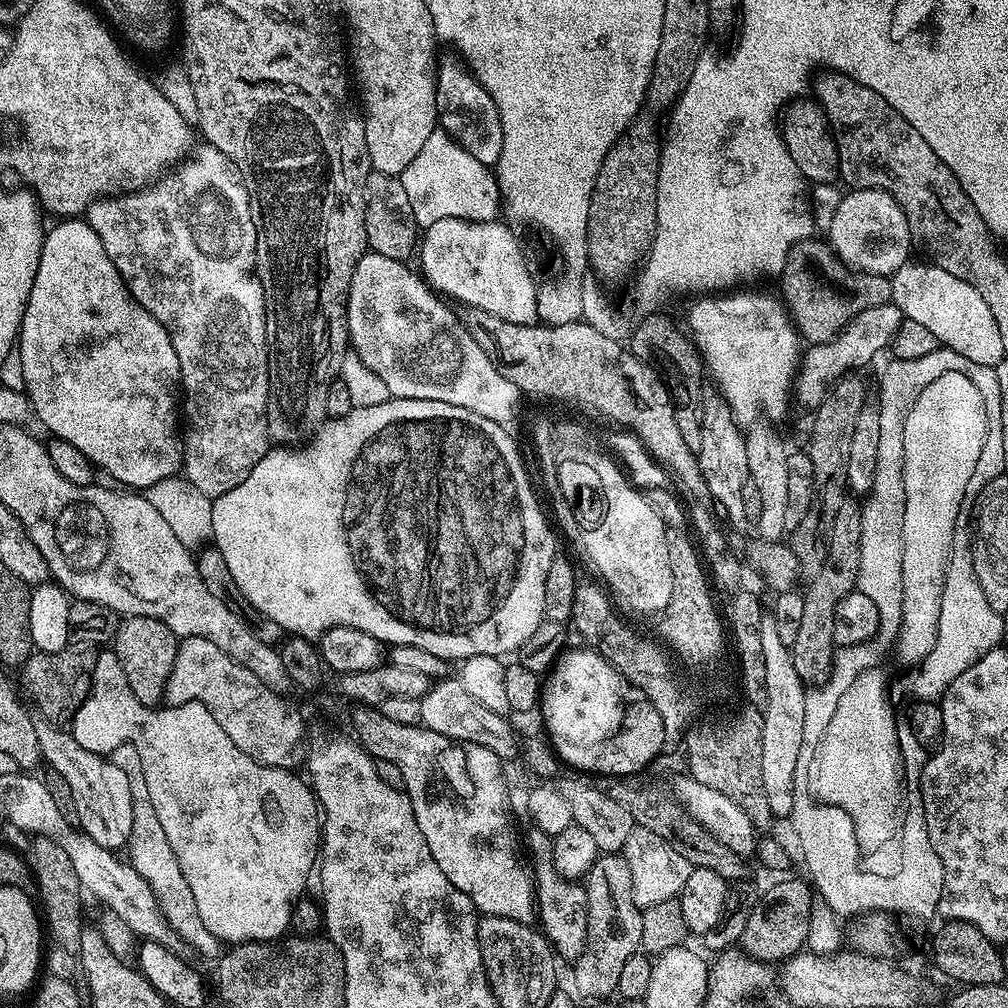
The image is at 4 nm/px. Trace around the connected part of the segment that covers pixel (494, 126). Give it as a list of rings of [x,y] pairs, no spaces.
[[[441,63],[438,68],[436,111],[439,127],[443,128],[456,143],[461,144],[467,152],[474,154],[478,162],[494,166],[502,150],[500,115],[490,94],[476,81],[476,77],[467,67],[456,64]]]

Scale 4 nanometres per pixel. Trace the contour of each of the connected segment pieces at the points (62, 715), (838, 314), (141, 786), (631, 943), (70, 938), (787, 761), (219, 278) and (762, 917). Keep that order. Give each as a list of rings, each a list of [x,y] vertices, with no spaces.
[[[74,646],[62,651],[37,651],[23,665],[24,680],[31,696],[36,700],[43,719],[57,726],[67,725],[88,696],[92,686],[93,666],[97,653],[88,646]]]
[[[816,239],[800,240],[792,245],[784,271],[778,277],[779,295],[792,327],[801,341],[809,345],[830,342],[859,312],[889,303],[892,298],[889,277],[853,270],[837,256],[827,239]]]
[[[130,742],[117,744],[120,745],[110,753],[110,759],[114,766],[118,766],[118,770],[122,770],[122,774],[126,774],[130,782],[134,810],[134,822],[126,845],[127,863],[131,864],[134,870],[138,870],[142,878],[146,878],[166,922],[170,922],[180,941],[185,945],[188,943],[194,951],[201,952],[206,959],[212,960],[211,962],[219,961],[222,955],[222,942],[214,934],[210,934],[210,930],[206,930],[206,922],[202,922],[202,917],[198,914],[198,906],[194,903],[194,894],[186,878],[182,878],[178,858],[174,858],[174,850],[166,840],[166,830],[162,830],[162,822],[158,822],[158,814],[154,814],[154,805],[150,803],[150,790],[146,790],[142,758],[138,758],[138,750],[134,750]]]
[[[597,855],[586,877],[586,891],[588,929],[584,949],[574,961],[576,973],[573,974],[572,980],[576,983],[577,997],[604,1000],[616,992],[618,978],[621,977],[627,960],[641,951],[642,910],[632,900],[630,866],[626,866],[623,855]]]
[[[35,837],[27,849],[26,864],[27,867],[28,864],[32,867],[32,872],[36,875],[36,888],[40,891],[38,904],[42,909],[47,931],[48,928],[52,931],[54,938],[52,940],[64,945],[75,954],[79,953],[80,935],[86,927],[84,916],[80,913],[82,889],[78,882],[78,874],[74,874],[74,865],[70,862],[69,856],[66,855],[66,850],[62,850],[62,846],[58,846],[58,842],[50,842],[50,838]]]
[[[771,614],[761,618],[760,636],[762,659],[765,662],[764,688],[766,704],[763,708],[762,726],[762,790],[766,790],[766,802],[770,802],[773,817],[791,817],[794,806],[794,770],[798,770],[798,754],[802,754],[802,730],[806,722],[806,698],[808,692],[804,680],[794,670],[792,650],[781,642]]]
[[[201,143],[201,148],[197,147],[187,158],[179,161],[171,170],[165,171],[155,182],[149,183],[147,186],[140,186],[137,192],[128,192],[125,196],[116,196],[117,194],[108,194],[99,200],[93,201],[86,213],[86,219],[90,227],[94,230],[94,234],[98,234],[98,238],[102,238],[102,246],[106,246],[106,254],[110,254],[110,262],[114,262],[114,266],[118,270],[118,274],[122,274],[122,278],[126,282],[126,286],[130,290],[130,294],[137,302],[147,310],[154,318],[158,318],[158,322],[162,322],[162,326],[166,330],[166,334],[170,334],[170,342],[174,342],[174,354],[178,354],[178,362],[180,363],[180,374],[182,377],[182,388],[188,391],[188,429],[182,432],[182,447],[184,450],[184,463],[182,465],[183,475],[188,477],[190,482],[194,482],[194,486],[198,486],[198,490],[202,490],[202,494],[210,497],[218,497],[226,494],[230,490],[234,490],[234,486],[238,486],[250,474],[250,470],[254,470],[254,466],[258,466],[258,462],[263,458],[266,448],[265,445],[256,444],[256,424],[260,426],[268,423],[268,339],[266,338],[266,318],[264,317],[264,291],[260,285],[260,279],[256,276],[256,227],[252,221],[250,214],[250,202],[248,201],[248,189],[244,186],[244,181],[239,172],[236,171],[230,158],[226,158],[226,154],[222,154],[222,150],[213,148],[211,144]]]
[[[788,878],[777,879],[780,880],[777,884],[770,885],[748,911],[746,930],[742,930],[738,944],[745,955],[752,956],[755,960],[783,962],[806,945],[814,892],[807,879],[784,879]]]

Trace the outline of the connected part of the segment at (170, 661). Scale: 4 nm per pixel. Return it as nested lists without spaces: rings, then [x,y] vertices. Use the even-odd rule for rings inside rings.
[[[130,616],[121,619],[116,630],[114,651],[118,662],[122,662],[126,682],[130,682],[130,690],[134,690],[134,698],[138,698],[138,702],[156,706],[164,700],[164,687],[170,678],[170,670],[174,670],[177,647],[178,638],[158,618]]]

